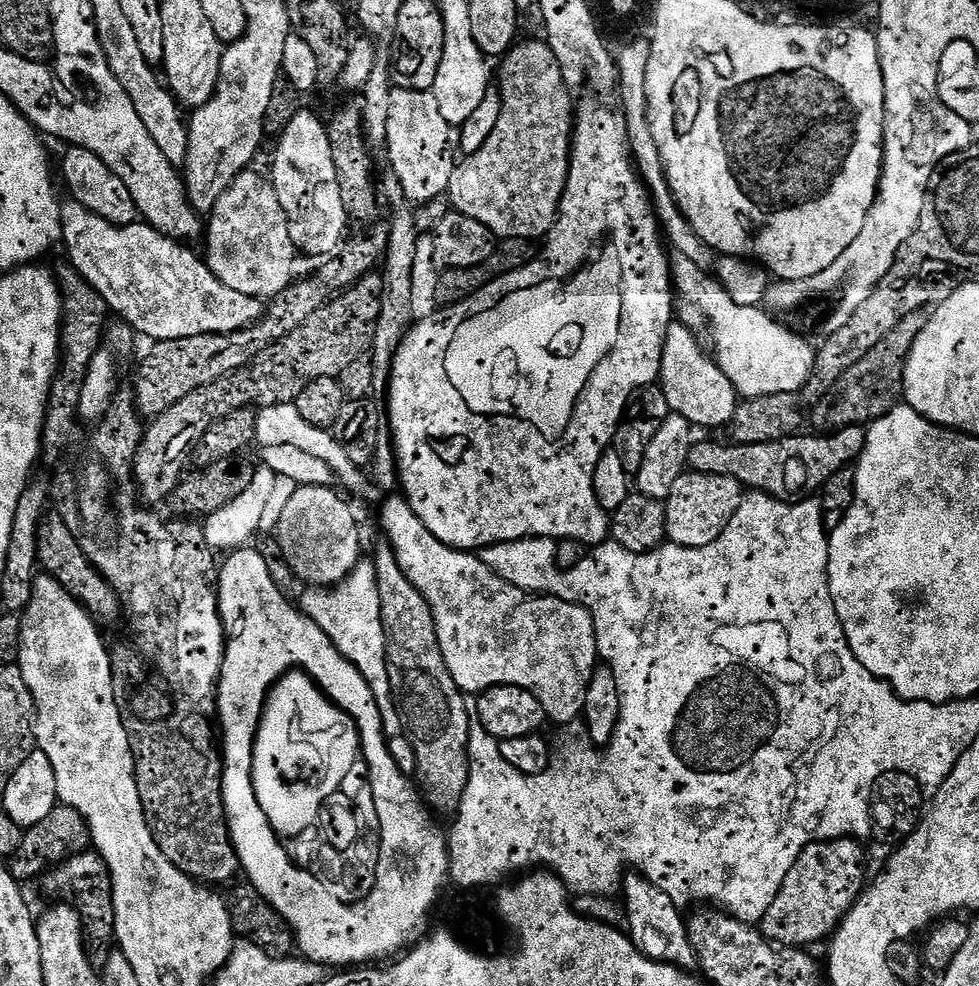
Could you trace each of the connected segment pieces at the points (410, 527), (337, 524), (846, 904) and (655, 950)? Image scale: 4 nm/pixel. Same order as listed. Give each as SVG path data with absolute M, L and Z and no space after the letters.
M394 494L385 500L388 501L380 508L380 524L384 527L383 539L392 547L398 566L402 566L402 574L406 574L406 578L410 578L410 582L416 587L418 594L422 594L422 598L426 598L426 602L434 614L434 626L438 634L438 646L442 650L442 658L446 662L446 666L450 670L450 674L454 678L456 685L460 688L460 691L465 694L471 694L471 692L479 694L503 684L506 686L518 686L522 690L534 694L534 698L538 698L538 702L544 707L545 717L551 723L552 720L556 724L568 724L571 720L579 721L586 706L588 683L591 682L592 674L598 667L596 627L592 621L592 615L581 604L571 600L559 600L557 596L549 596L547 594L533 594L524 591L523 588L514 586L510 582L506 582L494 570L490 570L490 566L483 564L480 561L479 555L473 554L468 550L451 548L442 542L438 542L434 538L434 534L430 534L430 530L426 530L426 526L422 526L422 518L418 518L418 514L414 514L414 510L408 504L408 501L401 495Z
M297 487L286 510L274 522L274 538L294 574L306 586L330 588L340 583L360 563L360 528L352 508L331 487Z
M845 838L843 840L820 840L817 844L806 846L802 854L790 866L790 874L786 874L786 882L782 882L782 890L770 902L770 910L760 920L758 925L764 937L777 946L799 948L812 946L819 940L827 941L832 933L844 921L844 915L856 904L856 899L866 887L864 880L864 848L859 839Z
M639 874L625 875L622 881L622 893L624 892L624 906L622 908L628 911L628 928L626 927L627 935L632 941L632 945L640 951L646 958L655 960L662 964L673 964L676 968L692 970L697 967L696 951L688 937L688 926L686 916L681 905L675 904L670 898L670 894L666 894L656 884L651 884L645 876Z

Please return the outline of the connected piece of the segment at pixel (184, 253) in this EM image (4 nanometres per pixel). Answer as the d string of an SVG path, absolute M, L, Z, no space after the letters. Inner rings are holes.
M71 198L61 203L60 216L64 220L62 248L68 251L67 263L108 303L109 309L115 315L116 312L120 315L117 317L123 323L129 324L133 332L141 337L149 336L149 341L241 332L244 328L257 324L265 314L266 304L261 297L238 294L238 290L230 290L222 282L218 282L218 278L208 269L207 263L201 257L199 260L188 249L191 247L173 240L170 236L163 236L147 222L123 226L111 224Z

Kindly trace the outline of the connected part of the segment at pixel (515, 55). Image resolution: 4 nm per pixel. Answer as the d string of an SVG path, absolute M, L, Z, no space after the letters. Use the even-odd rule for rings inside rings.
M543 39L517 43L512 51L499 61L500 85L498 91L502 102L502 114L494 134L486 138L486 146L473 156L464 156L453 167L450 186L446 193L455 211L482 222L501 241L531 240L540 242L551 232L560 215L560 203L568 181L568 166L572 154L574 131L574 96L566 87L554 51Z

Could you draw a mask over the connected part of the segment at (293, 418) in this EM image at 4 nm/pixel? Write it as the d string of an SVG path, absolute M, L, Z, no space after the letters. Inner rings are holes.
M279 404L278 406L259 409L256 415L256 439L263 448L276 446L293 446L314 458L326 462L330 466L333 477L341 484L349 488L356 496L368 500L374 493L374 485L369 475L348 458L346 447L339 443L329 429L312 426L302 418L295 404Z

